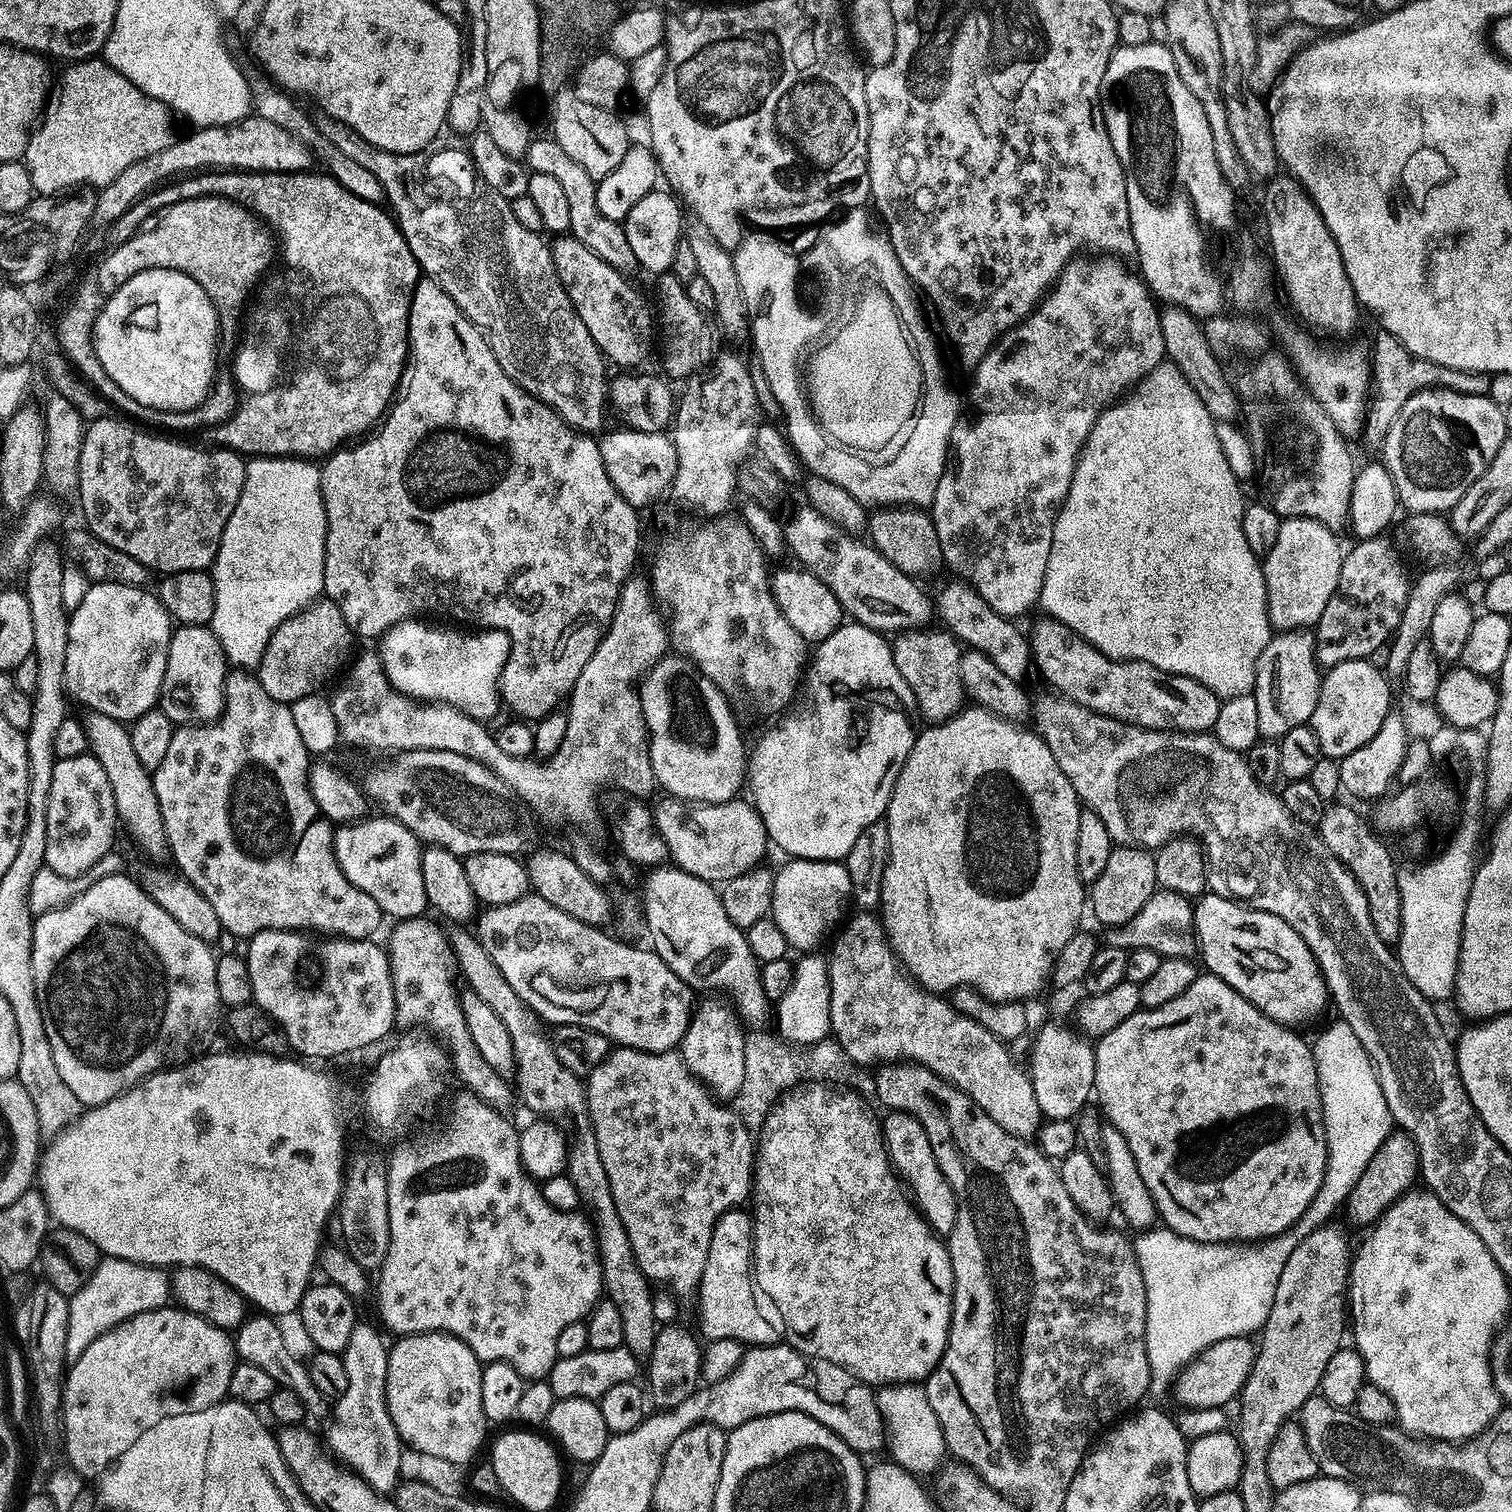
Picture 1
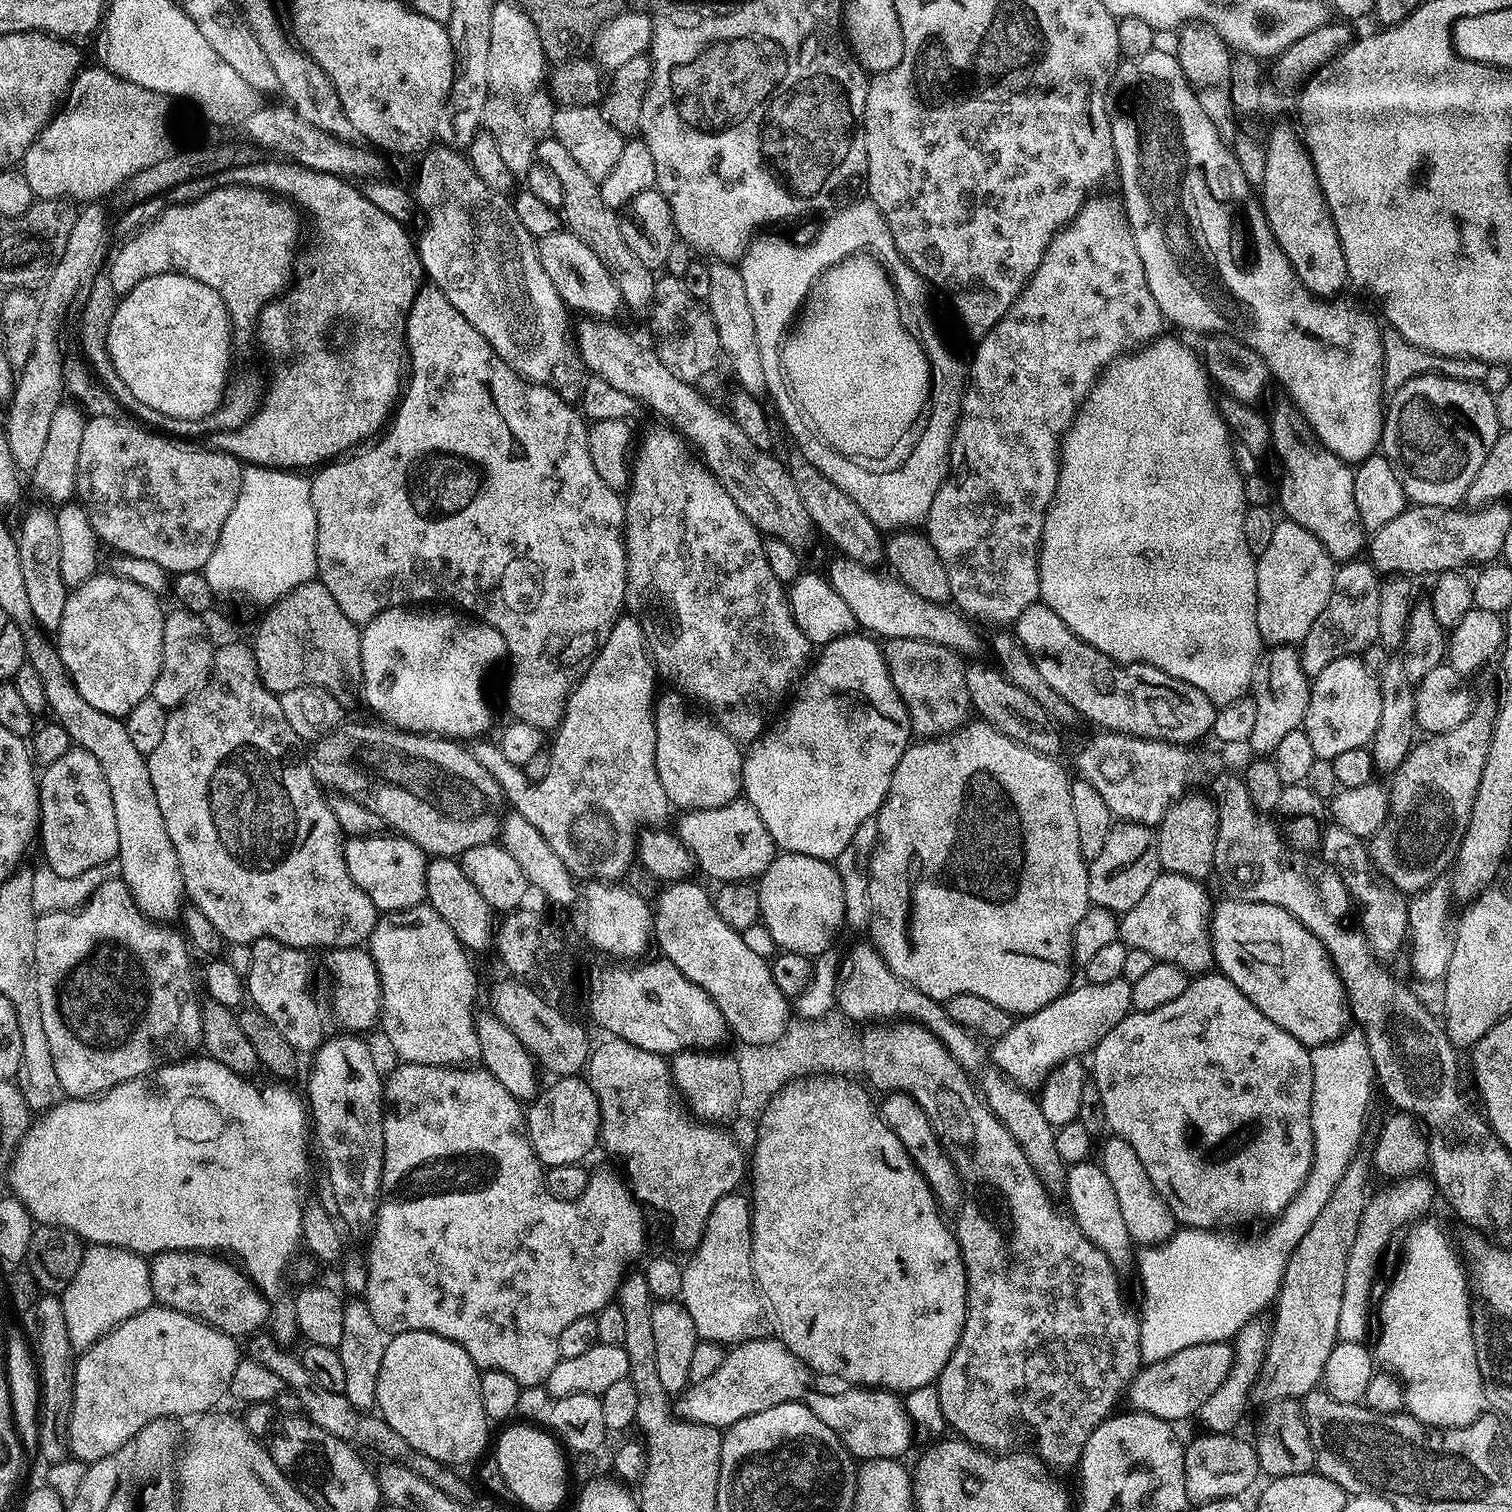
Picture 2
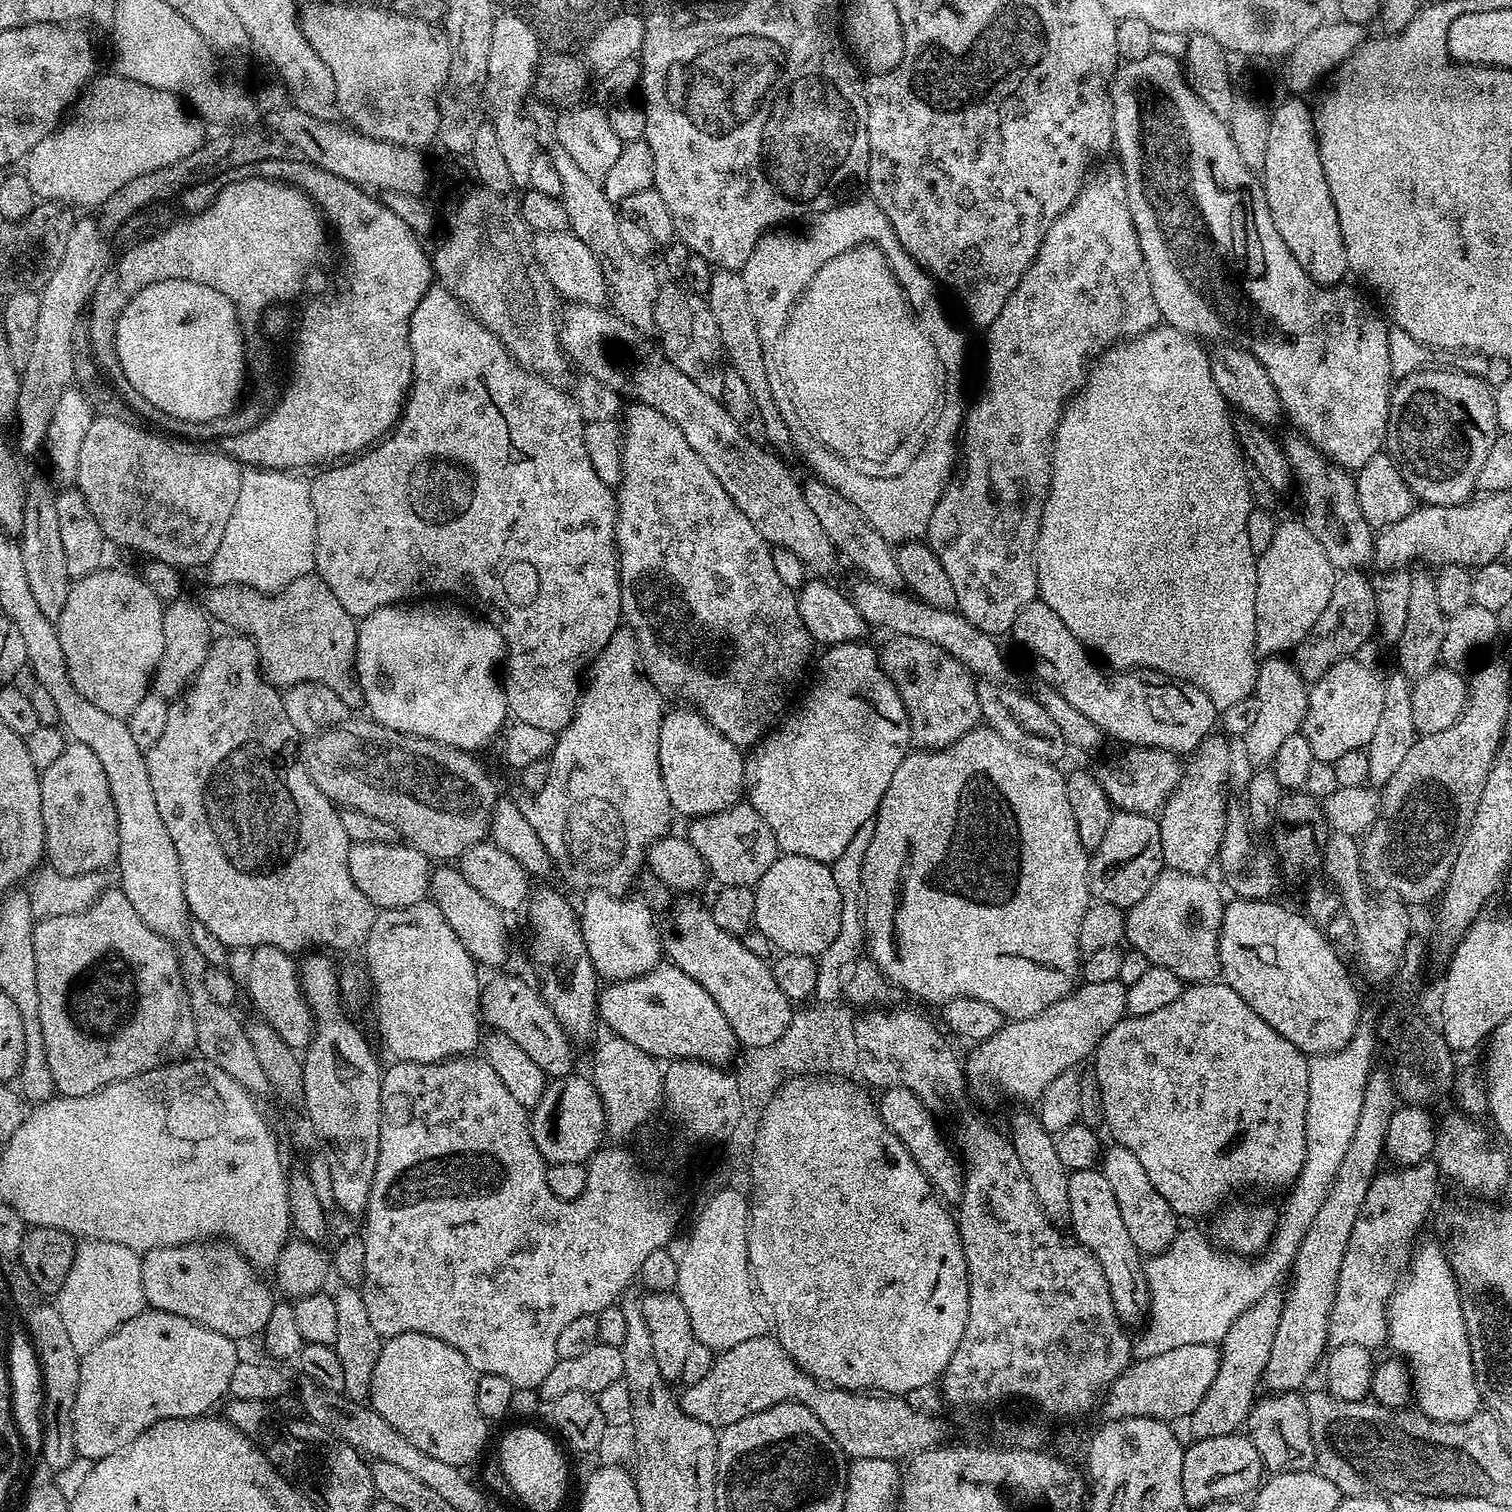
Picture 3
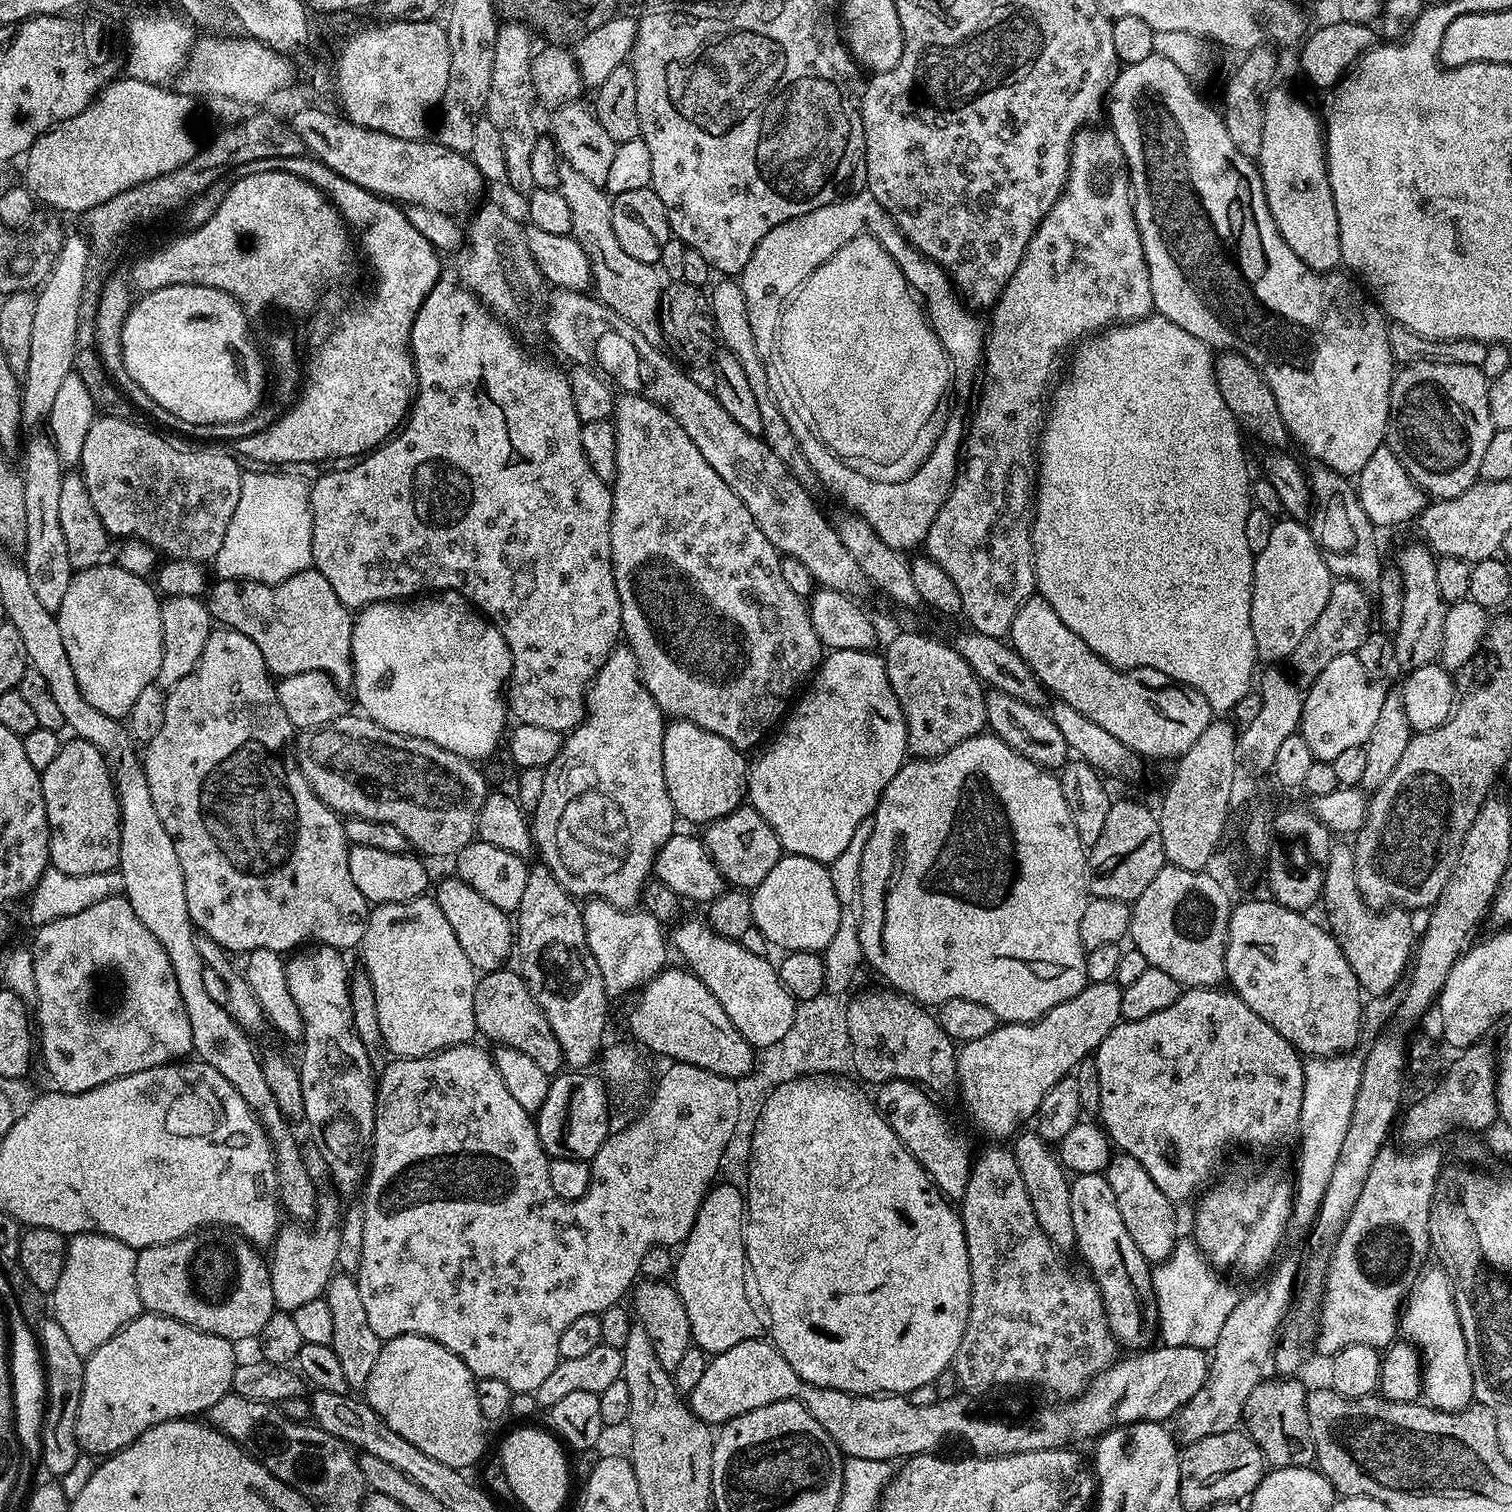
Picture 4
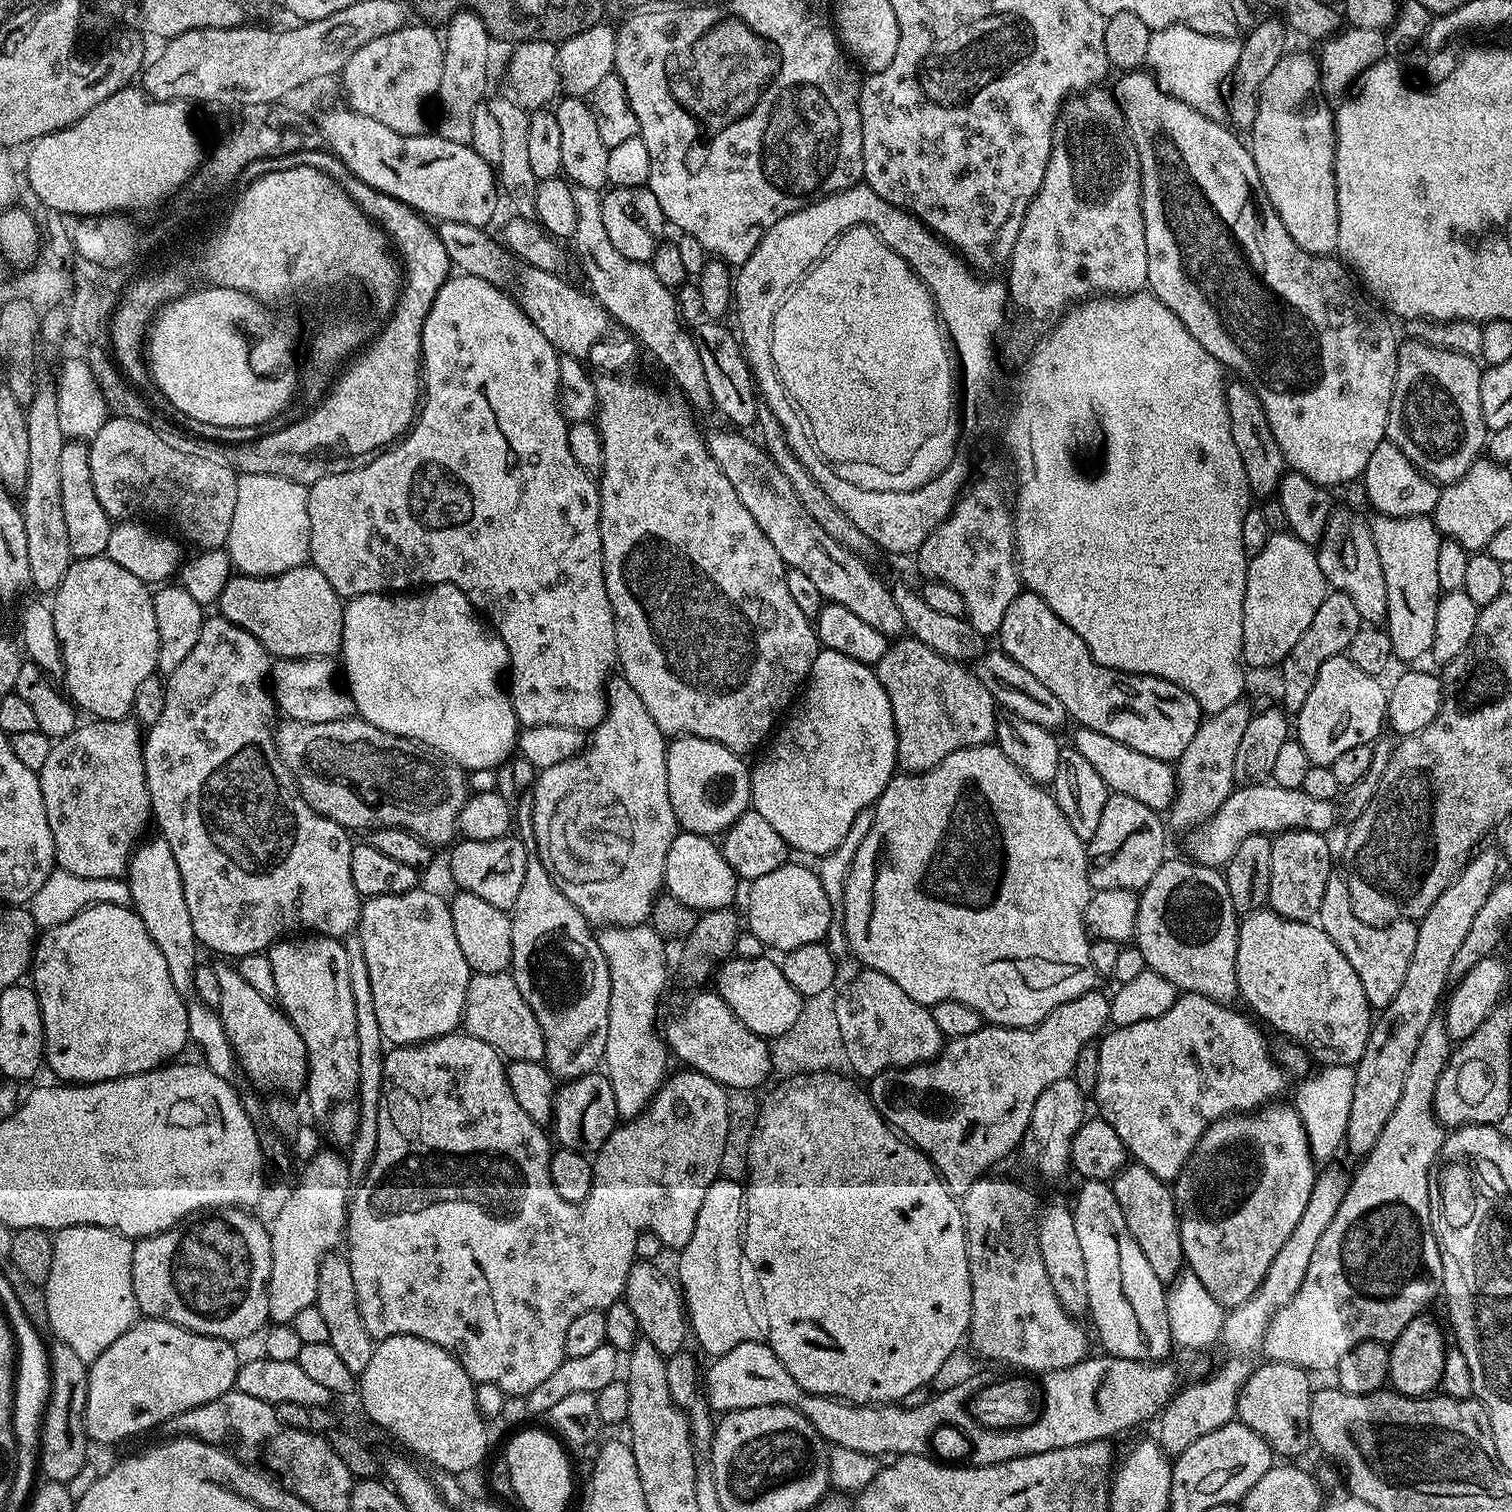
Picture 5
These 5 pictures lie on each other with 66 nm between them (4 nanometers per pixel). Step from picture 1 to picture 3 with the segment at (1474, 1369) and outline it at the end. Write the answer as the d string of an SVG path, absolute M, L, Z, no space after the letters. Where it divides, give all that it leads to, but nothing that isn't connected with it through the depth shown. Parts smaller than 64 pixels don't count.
M1421 1243L1415 1249L1410 1271L1397 1287L1388 1306L1387 1347L1392 1347L1397 1357L1403 1358L1412 1374L1412 1390L1419 1411L1432 1420L1458 1422L1481 1411L1482 1401L1474 1374L1474 1362L1470 1354L1470 1338L1460 1305L1460 1288L1456 1276L1448 1264L1448 1257L1441 1245Z

